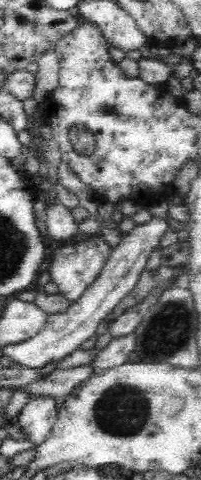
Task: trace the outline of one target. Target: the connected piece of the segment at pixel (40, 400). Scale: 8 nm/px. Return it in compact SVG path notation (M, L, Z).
M37 395L29 399L18 416L18 425L28 434L28 440L37 446L43 443L58 418L56 397Z

